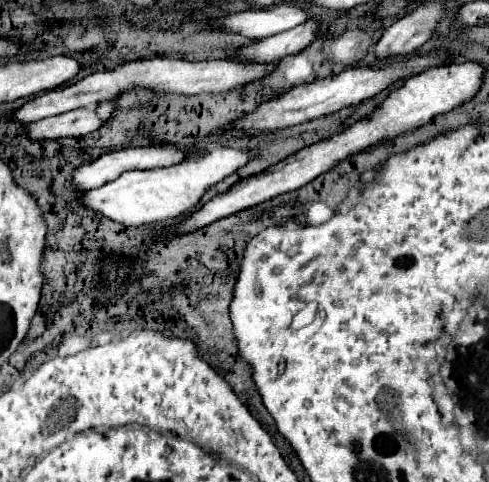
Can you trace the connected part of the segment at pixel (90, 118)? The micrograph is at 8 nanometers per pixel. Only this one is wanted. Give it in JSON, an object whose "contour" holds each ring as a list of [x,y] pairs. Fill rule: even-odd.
{"contour":[[[115,101],[99,103],[95,109],[75,109],[63,115],[47,117],[27,125],[27,135],[35,141],[59,139],[59,137],[83,137],[97,131],[105,121],[109,121],[119,105]]]}

